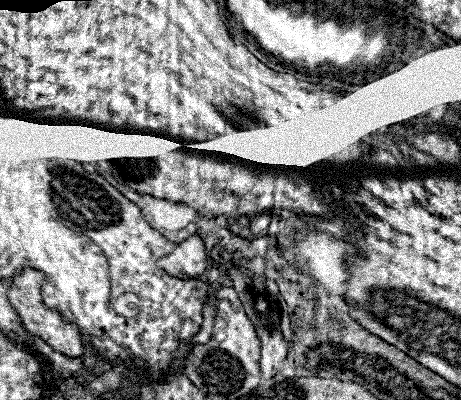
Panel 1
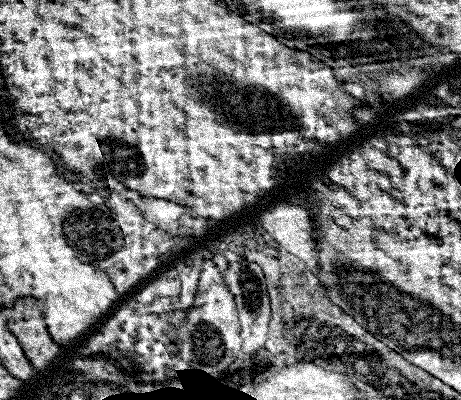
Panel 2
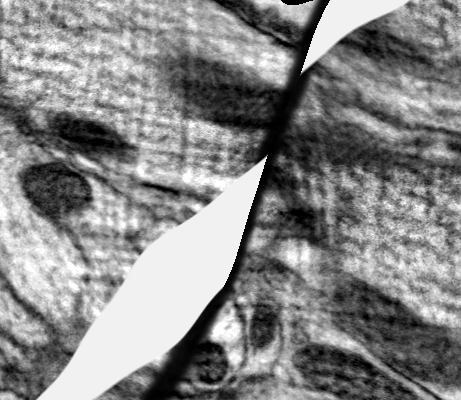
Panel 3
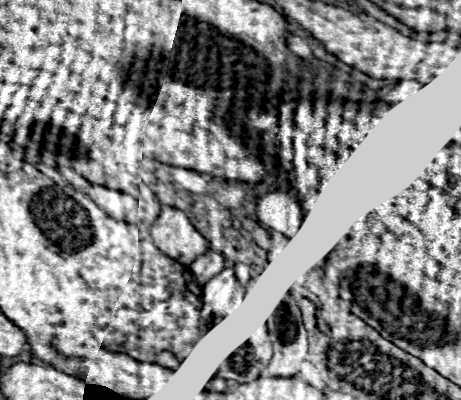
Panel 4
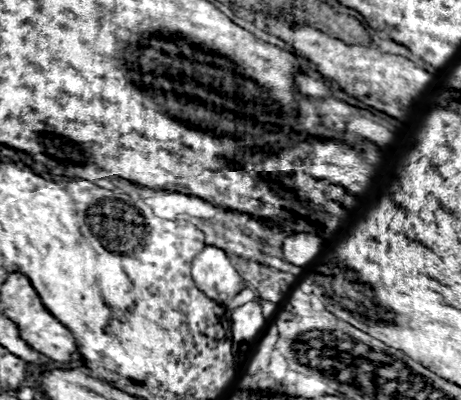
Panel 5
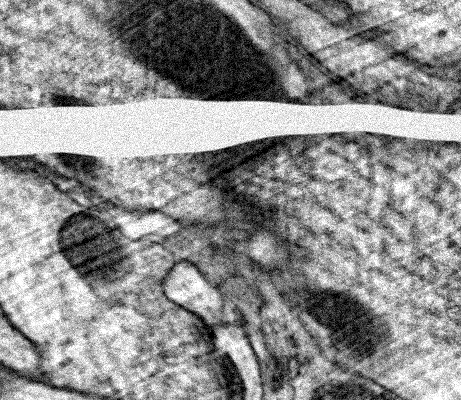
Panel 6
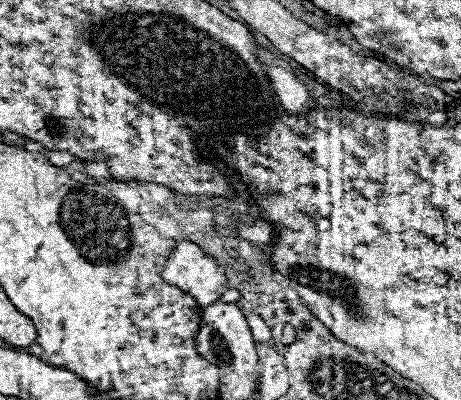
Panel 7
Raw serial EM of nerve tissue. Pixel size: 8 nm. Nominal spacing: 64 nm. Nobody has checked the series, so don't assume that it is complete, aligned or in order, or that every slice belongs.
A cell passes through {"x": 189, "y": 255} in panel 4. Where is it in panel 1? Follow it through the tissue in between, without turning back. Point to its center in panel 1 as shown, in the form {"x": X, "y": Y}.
{"x": 188, "y": 260}

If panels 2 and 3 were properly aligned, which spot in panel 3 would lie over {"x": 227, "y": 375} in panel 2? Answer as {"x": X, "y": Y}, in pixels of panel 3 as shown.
{"x": 228, "y": 393}

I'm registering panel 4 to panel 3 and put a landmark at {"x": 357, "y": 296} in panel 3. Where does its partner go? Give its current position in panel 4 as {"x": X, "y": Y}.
{"x": 372, "y": 282}

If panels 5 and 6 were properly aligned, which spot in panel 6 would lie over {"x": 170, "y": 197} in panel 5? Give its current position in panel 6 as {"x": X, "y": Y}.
{"x": 135, "y": 217}

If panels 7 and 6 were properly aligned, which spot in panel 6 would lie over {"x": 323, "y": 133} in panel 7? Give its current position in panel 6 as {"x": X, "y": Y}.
{"x": 323, "y": 149}

